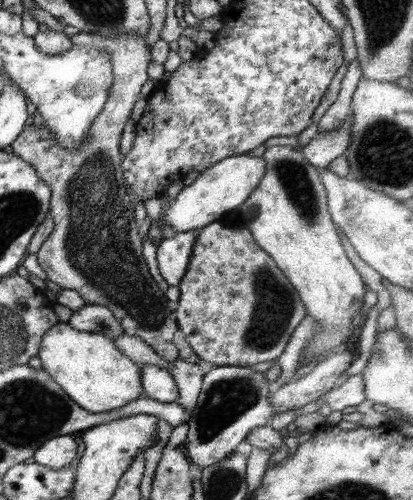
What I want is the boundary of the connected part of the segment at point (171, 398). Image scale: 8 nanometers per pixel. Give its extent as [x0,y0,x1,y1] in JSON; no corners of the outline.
[140,365,179,403]

